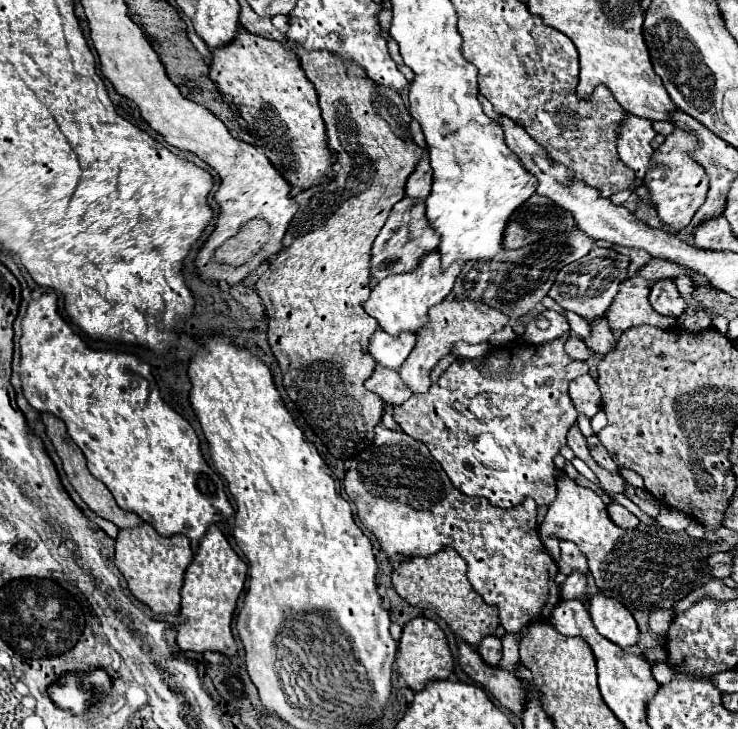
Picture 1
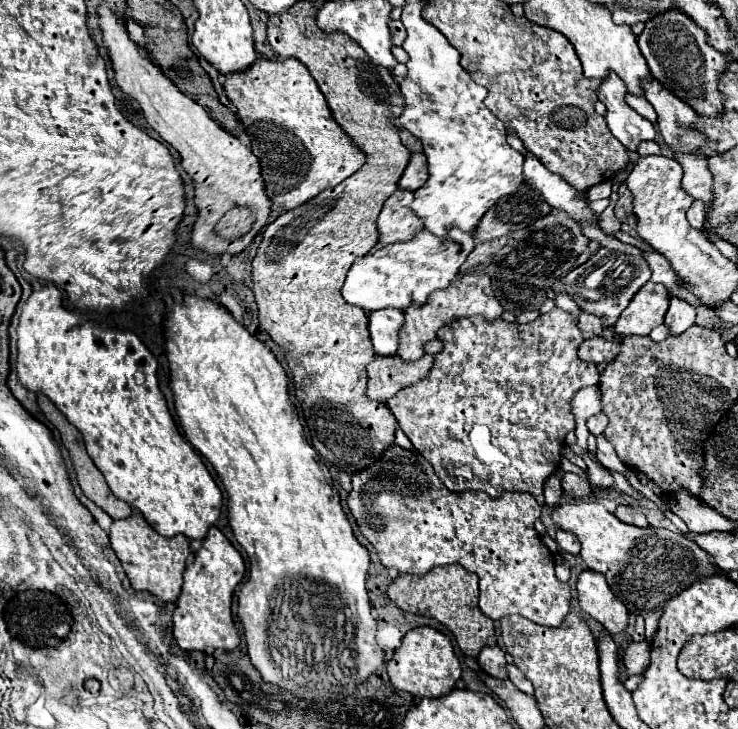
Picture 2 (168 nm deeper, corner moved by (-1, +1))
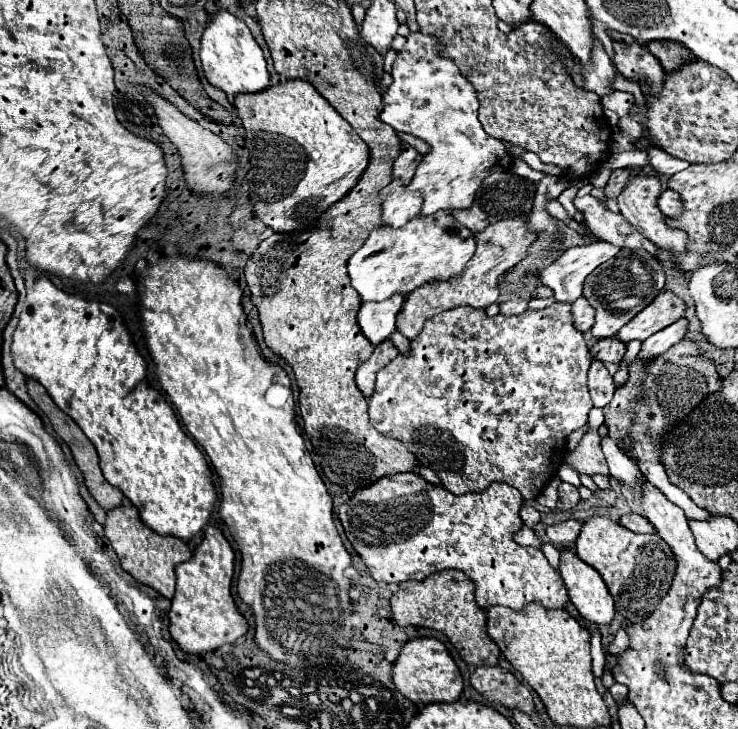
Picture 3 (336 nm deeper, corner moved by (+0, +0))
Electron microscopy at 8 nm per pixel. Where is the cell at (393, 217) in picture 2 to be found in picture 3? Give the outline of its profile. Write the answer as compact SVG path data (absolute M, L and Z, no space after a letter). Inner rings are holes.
M393 179L383 191L383 223L393 227L403 227L407 221L411 221L423 205L421 193L409 191L401 181Z

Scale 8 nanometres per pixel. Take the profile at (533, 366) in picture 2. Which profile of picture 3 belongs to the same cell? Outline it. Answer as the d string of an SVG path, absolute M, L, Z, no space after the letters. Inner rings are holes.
M557 301L543 311L527 309L525 313L513 315L513 317L505 317L501 313L495 315L495 317L489 317L485 313L485 309L457 307L453 311L445 311L437 317L431 317L423 325L421 333L413 341L409 341L409 349L411 349L409 355L399 355L389 365L385 365L383 369L377 371L377 385L375 385L373 395L369 397L371 425L383 435L387 435L391 439L397 439L397 441L403 441L405 447L419 459L421 465L433 469L441 477L443 487L447 491L451 491L453 495L483 491L483 489L489 487L489 483L501 481L501 483L513 485L517 491L521 491L525 501L535 499L543 491L547 481L555 475L559 465L563 463L563 459L567 455L569 433L587 423L587 413L593 407L589 391L587 391L587 369L591 365L591 355L589 355L589 349L585 345L583 333L573 327L571 303L559 303Z

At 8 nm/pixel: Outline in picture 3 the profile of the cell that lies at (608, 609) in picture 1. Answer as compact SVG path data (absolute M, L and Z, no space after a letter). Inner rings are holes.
M561 549L557 571L565 583L571 603L583 619L597 625L609 625L613 621L613 597L609 595L601 575L591 565L581 561L573 551Z

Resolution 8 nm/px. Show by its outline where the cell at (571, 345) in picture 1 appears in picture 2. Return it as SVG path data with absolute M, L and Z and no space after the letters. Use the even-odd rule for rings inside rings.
M594 336L580 344L578 356L580 356L580 360L594 362L594 364L610 362L618 356L618 344L620 342L616 342L616 340L606 340L602 336Z

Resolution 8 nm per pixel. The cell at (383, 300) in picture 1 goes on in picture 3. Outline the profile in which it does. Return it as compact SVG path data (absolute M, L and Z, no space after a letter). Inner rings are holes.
M433 213L429 217L425 215L417 215L413 217L413 221L409 221L403 227L393 229L391 225L381 225L379 229L373 229L373 233L369 233L365 245L347 261L347 271L351 277L351 285L357 289L357 293L361 295L363 301L383 301L389 299L395 293L401 295L409 295L413 289L437 279L451 279L457 273L463 271L465 263L473 257L475 253L475 237L469 229L465 229L465 225L459 225L459 221L449 215L449 213Z

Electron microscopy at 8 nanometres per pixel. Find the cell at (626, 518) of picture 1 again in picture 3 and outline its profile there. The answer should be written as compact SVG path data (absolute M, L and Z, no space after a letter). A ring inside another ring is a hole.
M627 513L627 515L623 515L619 523L621 523L623 527L627 527L629 531L633 531L633 533L653 533L653 531L655 531L653 525L651 525L649 521L645 521L643 515L637 515L637 513Z

